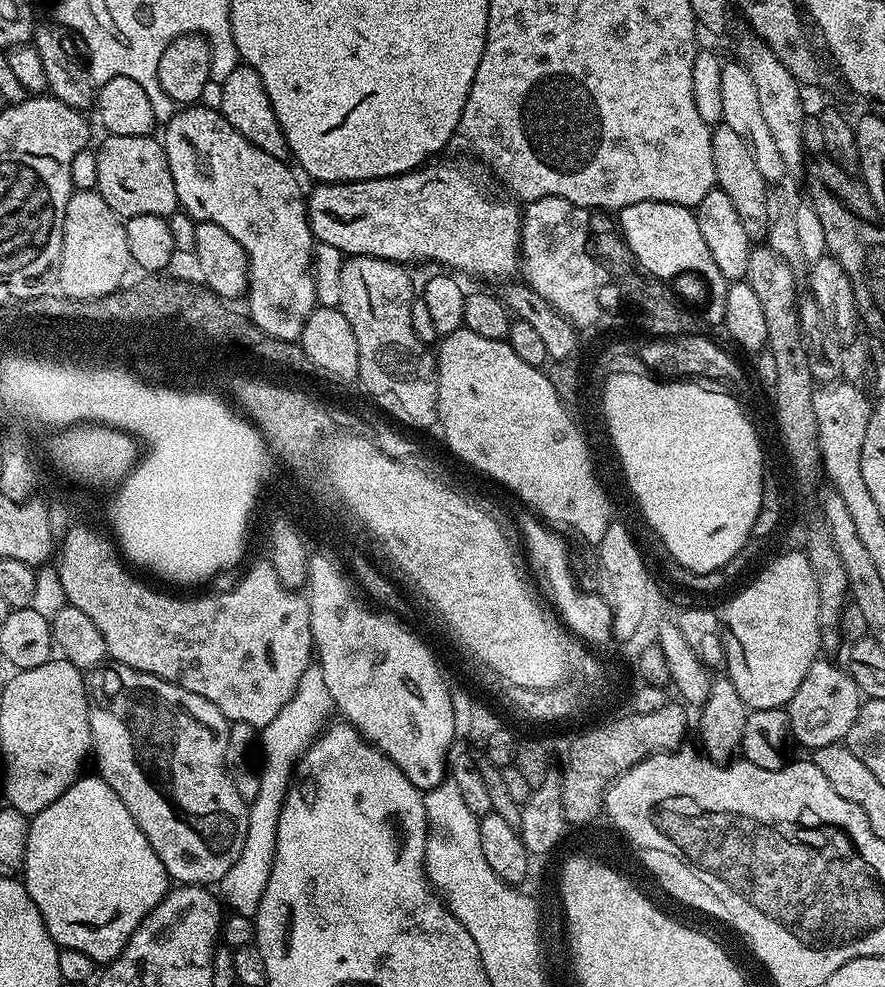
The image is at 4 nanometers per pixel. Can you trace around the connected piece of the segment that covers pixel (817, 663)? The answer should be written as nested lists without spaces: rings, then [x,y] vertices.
[[[817,658],[806,670],[802,686],[794,690],[794,698],[786,706],[791,739],[796,740],[805,750],[841,743],[847,737],[854,718],[860,713],[862,697],[858,686],[843,667],[831,664],[825,658]]]

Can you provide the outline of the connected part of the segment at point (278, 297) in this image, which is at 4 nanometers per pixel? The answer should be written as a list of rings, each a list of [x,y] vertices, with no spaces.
[[[184,106],[179,110],[173,111],[172,117],[163,125],[164,136],[162,135],[162,143],[164,153],[170,162],[170,174],[174,174],[174,186],[176,193],[180,199],[179,207],[183,209],[189,216],[197,221],[208,221],[216,223],[226,233],[230,234],[239,242],[248,256],[248,286],[246,291],[246,299],[248,298],[248,307],[246,312],[251,317],[253,323],[257,325],[266,335],[272,336],[274,339],[299,341],[300,331],[304,329],[304,323],[308,320],[308,315],[312,313],[312,309],[317,307],[316,291],[314,290],[314,278],[312,277],[312,249],[314,247],[314,237],[312,227],[308,224],[308,210],[306,207],[305,197],[300,196],[300,188],[296,185],[297,173],[287,167],[285,161],[274,158],[270,154],[266,154],[266,150],[258,150],[258,146],[254,146],[250,142],[246,142],[246,138],[242,138],[242,134],[238,134],[238,130],[234,130],[234,126],[230,126],[230,122],[226,122],[226,118],[219,110],[215,108],[205,108],[203,106]]]

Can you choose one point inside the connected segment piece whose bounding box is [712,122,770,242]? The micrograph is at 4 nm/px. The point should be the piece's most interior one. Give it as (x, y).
(737, 174)

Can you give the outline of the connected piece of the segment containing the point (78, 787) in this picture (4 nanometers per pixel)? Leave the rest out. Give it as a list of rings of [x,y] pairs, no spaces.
[[[81,775],[62,798],[31,817],[22,883],[34,906],[38,906],[38,914],[42,914],[42,922],[53,942],[61,949],[78,950],[104,966],[120,957],[134,930],[168,895],[170,877],[122,798],[99,775],[88,775]]]

